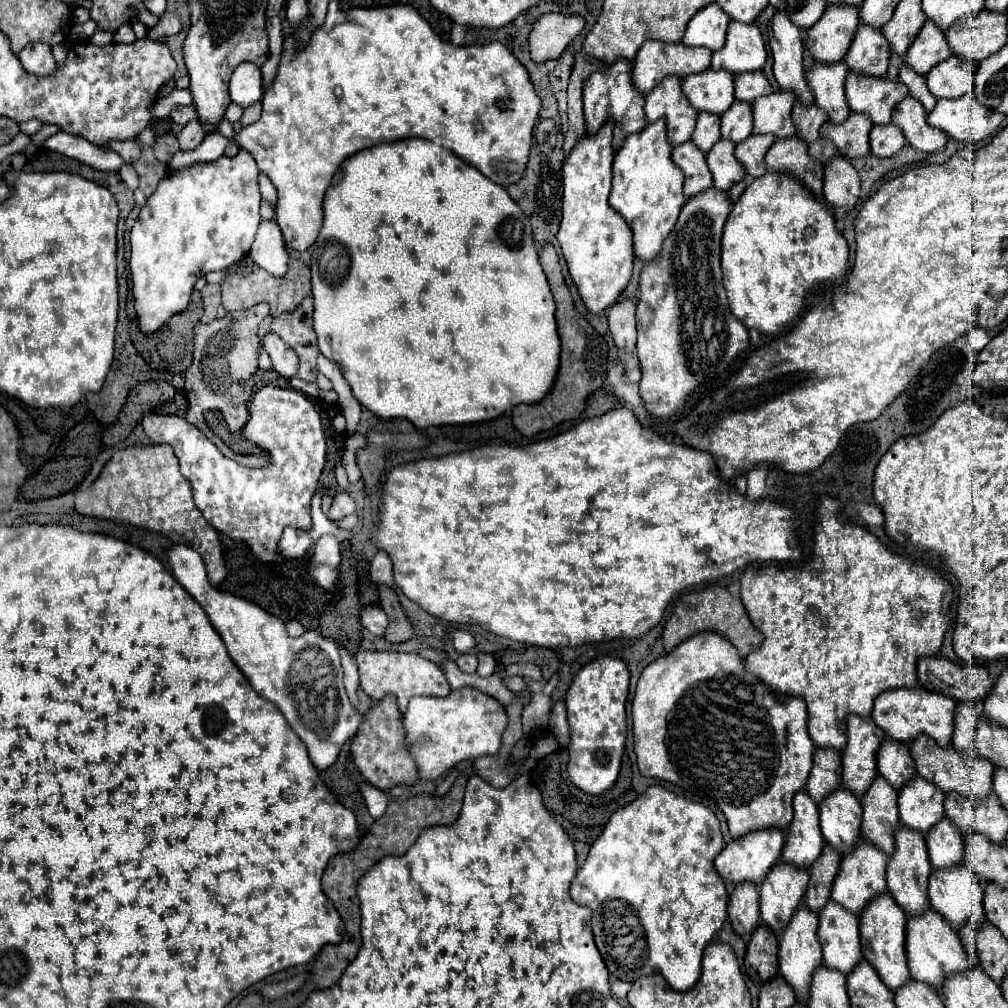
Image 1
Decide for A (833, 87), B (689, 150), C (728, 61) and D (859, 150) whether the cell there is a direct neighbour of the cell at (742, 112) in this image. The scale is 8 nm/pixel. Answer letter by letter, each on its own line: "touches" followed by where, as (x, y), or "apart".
A: apart
B: apart
C: apart
D: apart

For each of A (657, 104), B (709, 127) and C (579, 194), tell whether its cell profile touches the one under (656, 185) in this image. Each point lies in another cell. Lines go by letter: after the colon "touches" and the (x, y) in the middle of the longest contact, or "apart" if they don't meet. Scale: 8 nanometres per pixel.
A: touches (666, 128)
B: apart
C: touches (614, 208)

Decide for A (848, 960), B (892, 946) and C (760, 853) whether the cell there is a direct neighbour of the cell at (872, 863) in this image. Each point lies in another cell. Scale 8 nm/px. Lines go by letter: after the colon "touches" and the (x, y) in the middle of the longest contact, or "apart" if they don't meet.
A: touches (843, 907)
B: touches (870, 901)
C: apart

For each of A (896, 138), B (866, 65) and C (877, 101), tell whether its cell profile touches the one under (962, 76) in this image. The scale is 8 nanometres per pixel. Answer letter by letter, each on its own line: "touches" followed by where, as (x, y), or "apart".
A: apart
B: apart
C: apart

